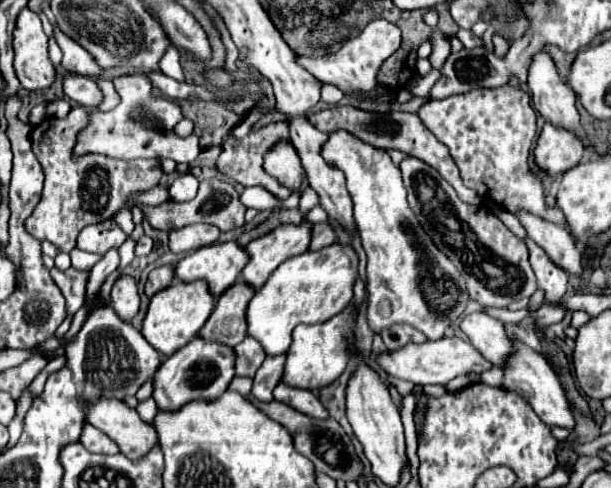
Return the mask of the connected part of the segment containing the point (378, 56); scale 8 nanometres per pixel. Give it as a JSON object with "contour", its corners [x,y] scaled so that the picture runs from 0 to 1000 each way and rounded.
{"contour":[[[620,39],[620,43],[607,43],[591,72],[571,80],[552,109],[538,113],[538,117],[525,117],[525,121],[509,121],[509,117],[486,117],[483,125],[502,141],[516,162],[522,162],[525,170],[545,170],[555,182],[561,182],[565,191],[574,186],[610,186],[610,178],[617,178],[617,145],[624,137],[624,129],[640,117],[658,86],[656,64],[650,59],[650,51]]]}

